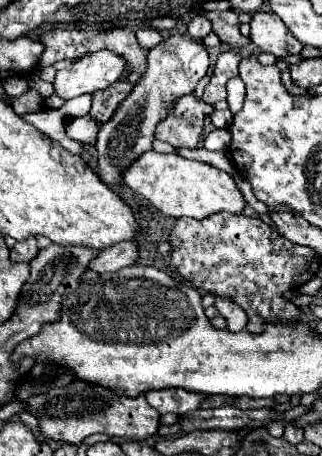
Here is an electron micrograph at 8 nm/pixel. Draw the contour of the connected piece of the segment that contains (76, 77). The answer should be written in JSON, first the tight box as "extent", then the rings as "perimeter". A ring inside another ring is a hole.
{"extent":[55,51,125,101],"perimeter":[[[97,51],[77,59],[69,69],[57,71],[55,95],[69,101],[83,93],[95,93],[115,83],[125,69],[125,59],[111,51]]]}

